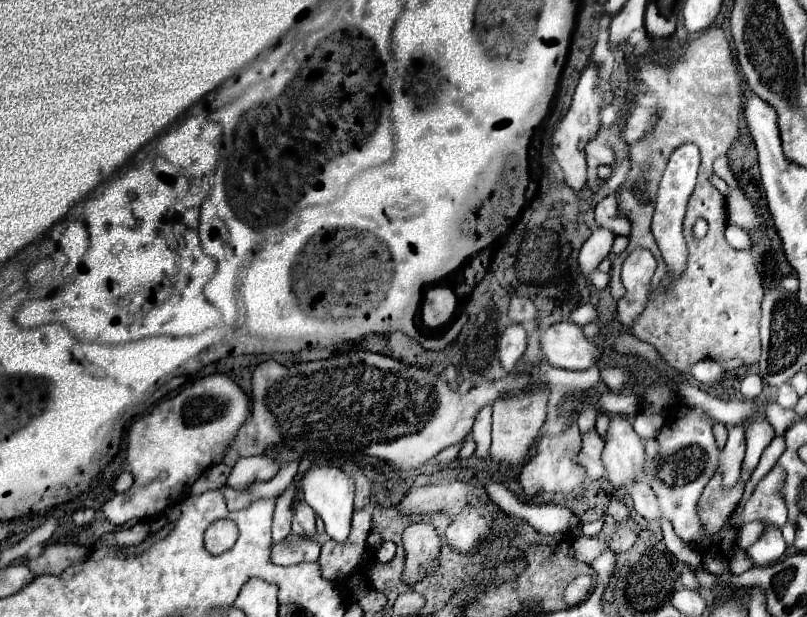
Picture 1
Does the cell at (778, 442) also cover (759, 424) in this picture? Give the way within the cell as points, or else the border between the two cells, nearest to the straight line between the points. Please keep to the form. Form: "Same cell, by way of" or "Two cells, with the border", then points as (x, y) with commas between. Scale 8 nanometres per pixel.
Two cells, with the border (746, 482), (751, 478), (754, 469), (756, 469), (760, 462), (762, 453), (771, 445), (772, 439), (775, 436)

